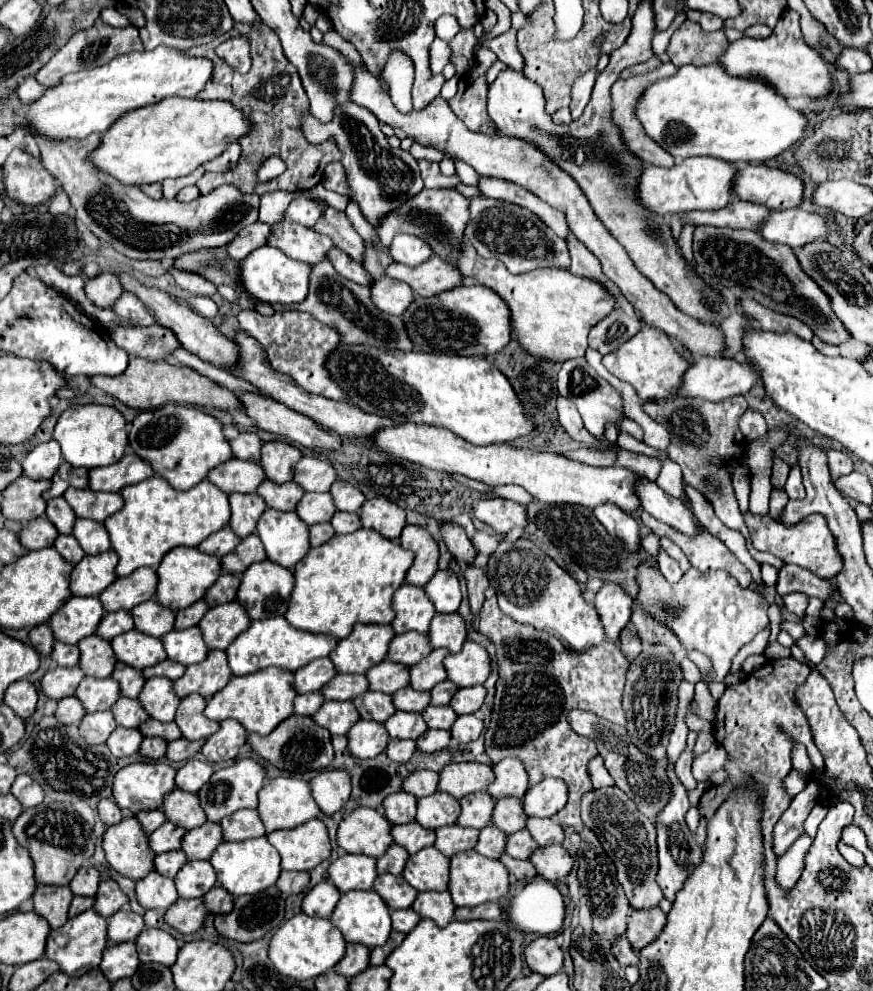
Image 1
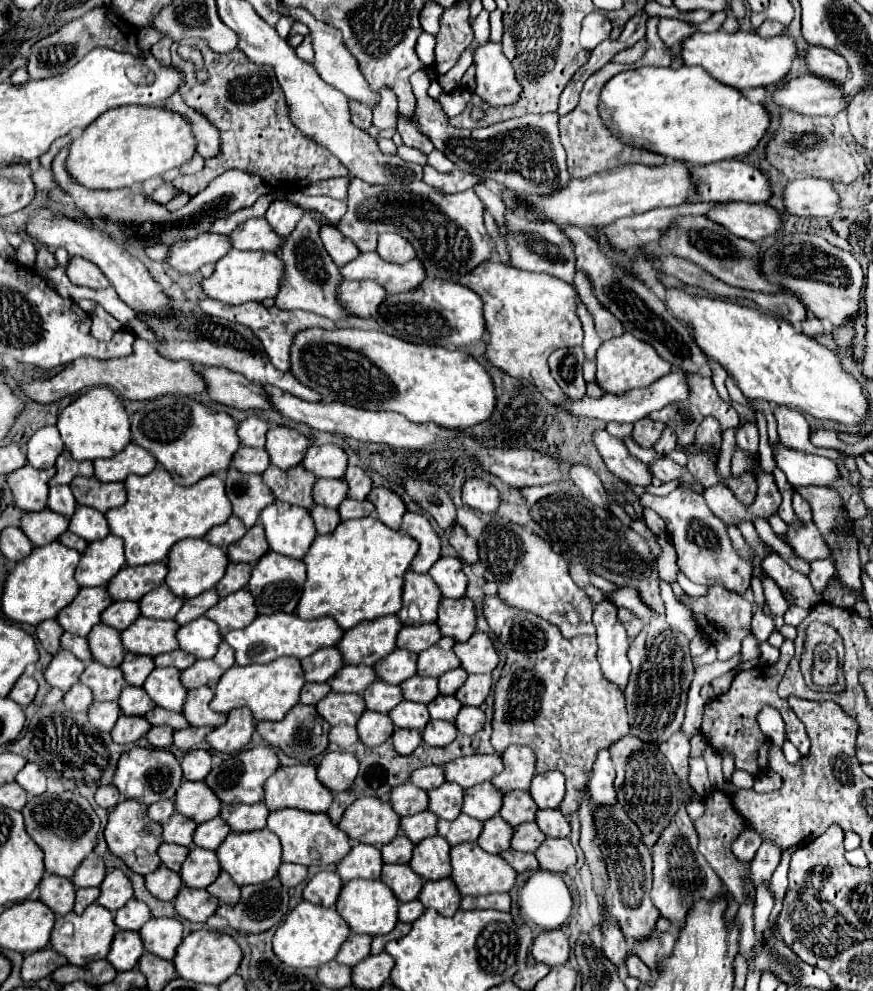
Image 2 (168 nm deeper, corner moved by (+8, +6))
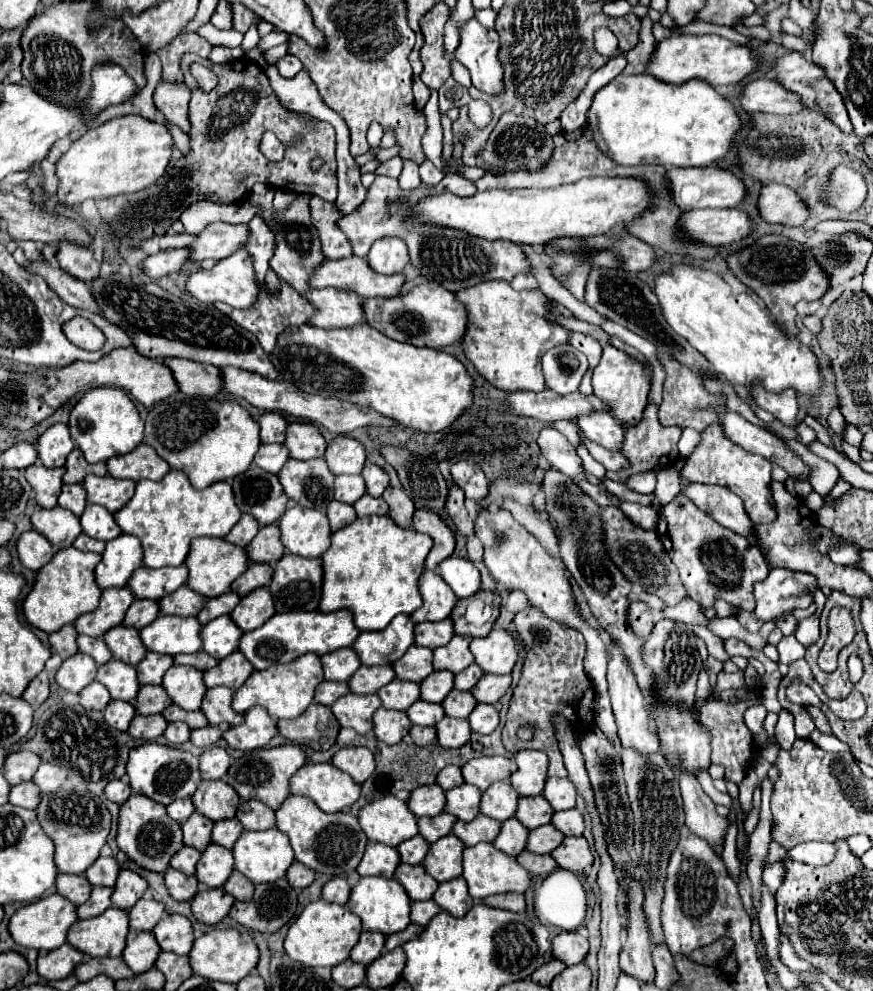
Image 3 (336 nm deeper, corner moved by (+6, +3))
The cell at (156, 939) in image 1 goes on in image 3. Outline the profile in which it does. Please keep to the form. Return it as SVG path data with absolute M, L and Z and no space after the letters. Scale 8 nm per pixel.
M165 915L163 921L153 929L163 951L173 951L177 955L187 955L193 947L193 925L183 915Z

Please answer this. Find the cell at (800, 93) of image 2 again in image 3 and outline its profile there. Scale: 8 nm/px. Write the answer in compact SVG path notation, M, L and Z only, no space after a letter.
M761 77L745 85L741 93L741 107L747 113L763 111L763 113L779 113L779 115L791 115L801 111L799 97L785 91L775 79Z

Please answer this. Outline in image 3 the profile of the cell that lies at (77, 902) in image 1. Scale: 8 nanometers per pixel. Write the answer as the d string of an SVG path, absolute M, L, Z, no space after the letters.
M93 887L93 893L91 893L89 901L85 901L83 905L77 907L79 919L97 917L105 909L109 909L111 907L111 893L113 893L113 887Z

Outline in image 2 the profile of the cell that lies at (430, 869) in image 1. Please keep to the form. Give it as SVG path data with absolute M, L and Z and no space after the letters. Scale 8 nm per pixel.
M441 836L425 838L419 844L415 844L413 858L411 858L409 866L423 880L441 880L441 878L447 878L451 874L449 850L451 850L451 846L447 844L445 838L441 838Z

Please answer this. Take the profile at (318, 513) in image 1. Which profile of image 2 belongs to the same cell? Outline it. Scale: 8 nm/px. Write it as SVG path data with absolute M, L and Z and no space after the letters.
M337 478L337 480L317 480L317 484L313 486L313 500L315 504L321 504L325 508L337 508L341 504L341 500L347 496L347 488L345 488L345 480Z

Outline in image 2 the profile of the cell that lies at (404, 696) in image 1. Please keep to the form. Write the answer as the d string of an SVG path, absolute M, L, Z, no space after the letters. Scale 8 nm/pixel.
M413 676L413 678L405 680L401 684L401 690L403 690L405 700L423 702L423 704L429 704L429 700L433 700L439 694L437 680L435 678L421 678L421 676Z

